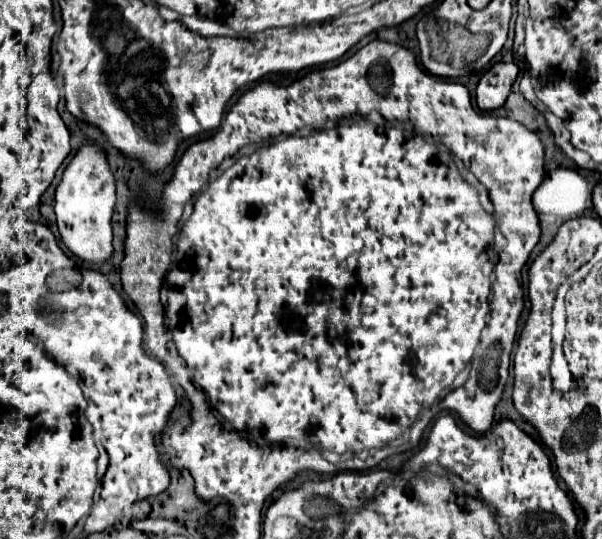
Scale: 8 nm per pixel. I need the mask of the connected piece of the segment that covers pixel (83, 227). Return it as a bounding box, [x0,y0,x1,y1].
[55,144,115,264]

